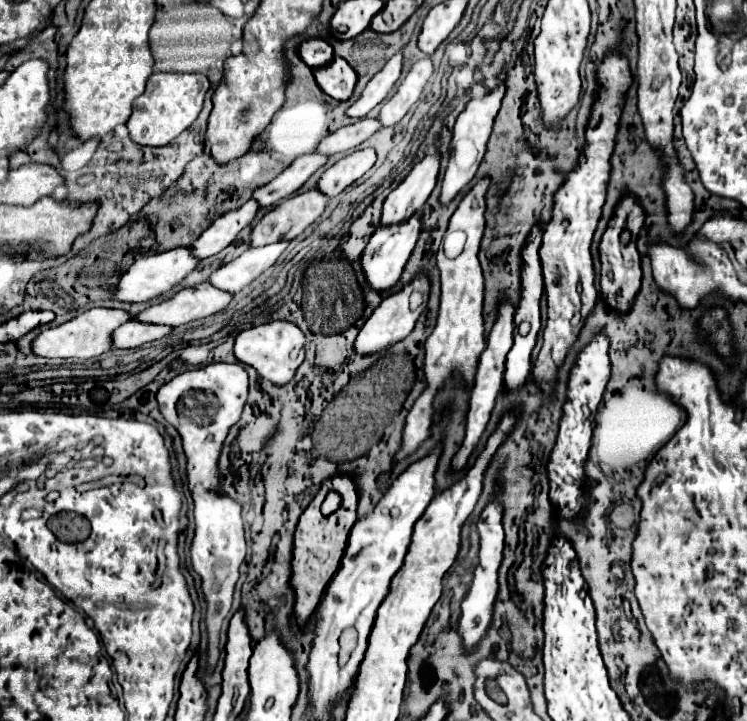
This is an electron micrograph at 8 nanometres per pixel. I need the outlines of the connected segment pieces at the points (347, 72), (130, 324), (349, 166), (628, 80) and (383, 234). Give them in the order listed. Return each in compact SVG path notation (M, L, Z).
M336 57L326 67L314 69L314 79L326 95L338 101L346 101L354 91L358 75L342 57Z
M126 321L122 327L118 327L112 335L112 347L114 349L136 349L144 343L162 339L168 335L172 327L166 325L150 325L150 323L138 323L138 321Z
M360 149L346 157L342 157L338 163L334 163L330 169L326 169L318 181L318 191L326 193L328 199L342 193L348 185L358 181L376 161L374 149Z
M608 51L602 63L596 65L596 83L598 89L594 93L594 105L586 123L586 143L580 151L578 163L554 195L552 219L544 229L544 239L540 247L544 291L548 297L548 323L544 329L544 345L534 365L534 377L538 379L538 385L546 395L552 395L556 371L562 365L568 347L576 341L582 321L594 309L598 295L594 287L590 243L602 217L602 205L606 201L606 185L610 179L610 157L618 131L618 115L622 115L626 93L634 83L628 59L618 51Z
M414 213L410 219L406 219L398 225L388 225L388 227L376 229L376 233L372 235L372 239L362 255L362 269L364 269L364 275L372 289L386 291L398 283L398 279L404 271L404 265L408 263L408 257L412 255L412 249L414 249L416 241L420 239L420 233L422 233L422 213Z

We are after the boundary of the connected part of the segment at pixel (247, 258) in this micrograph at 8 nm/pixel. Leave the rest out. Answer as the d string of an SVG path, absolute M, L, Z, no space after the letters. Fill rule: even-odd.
M278 241L264 247L250 247L240 257L214 271L208 281L220 291L236 295L248 283L252 283L262 271L272 267L286 247L288 247L286 241Z

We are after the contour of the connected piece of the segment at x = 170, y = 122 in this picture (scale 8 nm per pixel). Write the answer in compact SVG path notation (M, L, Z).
M152 73L146 91L136 99L132 117L128 119L130 139L138 145L162 147L176 139L184 129L188 129L202 109L202 101L210 83L206 75L200 73Z

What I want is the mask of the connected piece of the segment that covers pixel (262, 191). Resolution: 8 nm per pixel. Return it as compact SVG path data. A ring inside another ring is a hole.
M308 153L298 157L286 171L276 175L270 183L258 187L252 195L252 199L258 203L258 207L270 207L286 197L290 197L294 191L298 191L306 179L318 171L328 161L326 155L320 153Z

